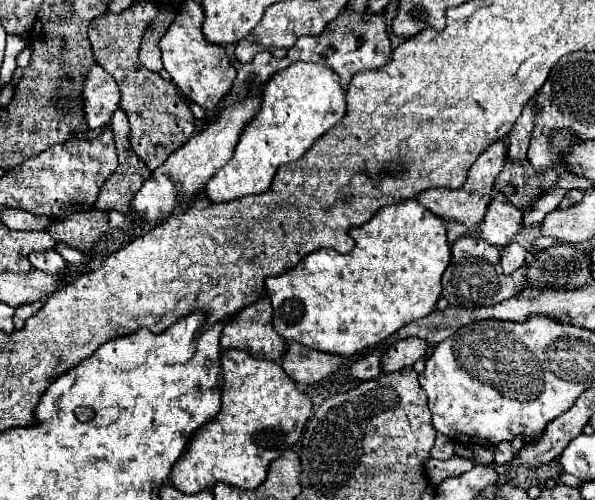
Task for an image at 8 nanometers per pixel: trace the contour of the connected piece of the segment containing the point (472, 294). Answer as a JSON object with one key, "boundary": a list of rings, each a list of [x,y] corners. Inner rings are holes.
{"boundary":[[[467,235],[463,239],[457,239],[451,245],[451,251],[453,251],[453,259],[443,273],[443,297],[449,301],[449,305],[491,307],[491,305],[497,305],[505,299],[519,295],[523,289],[529,287],[529,281],[525,275],[527,267],[521,267],[519,271],[515,271],[513,275],[507,275],[507,277],[493,275],[493,266],[500,265],[500,250],[481,237]]]}

